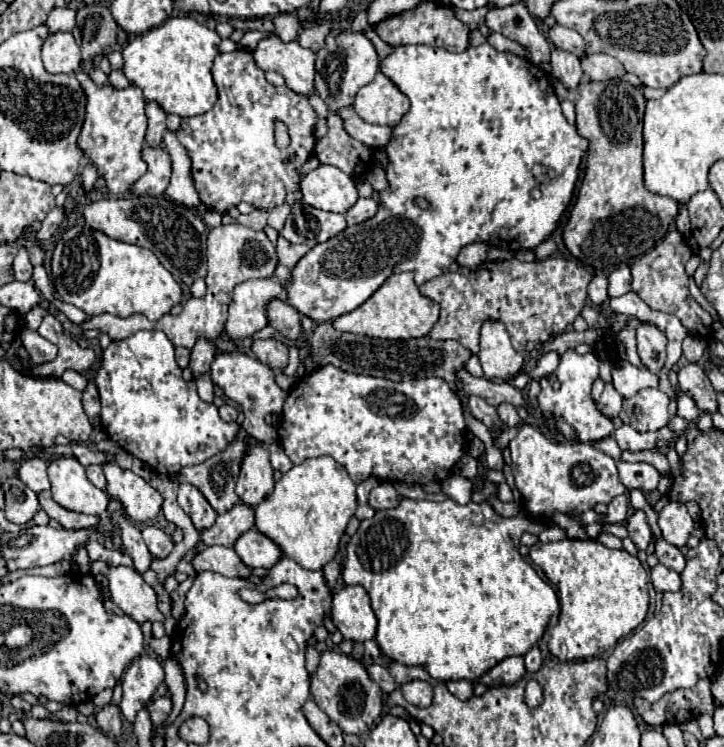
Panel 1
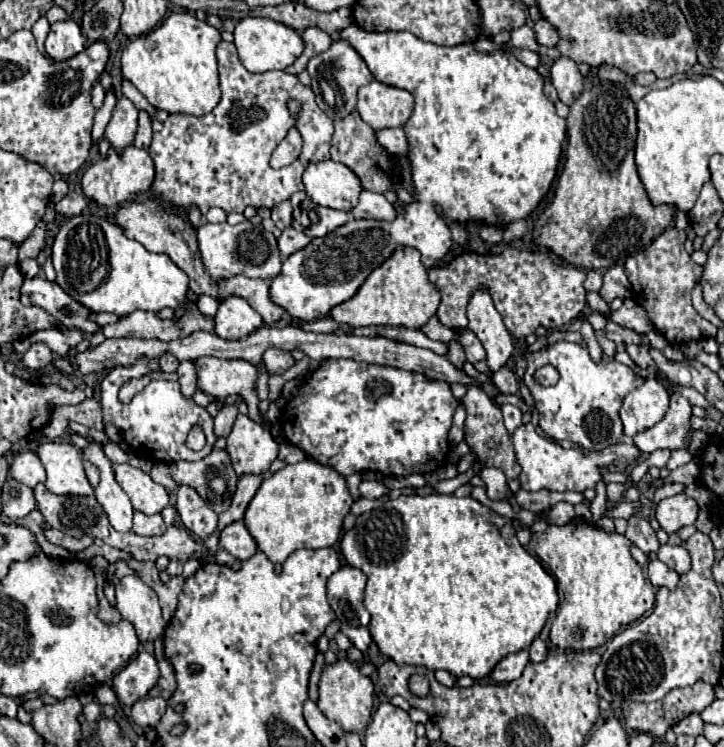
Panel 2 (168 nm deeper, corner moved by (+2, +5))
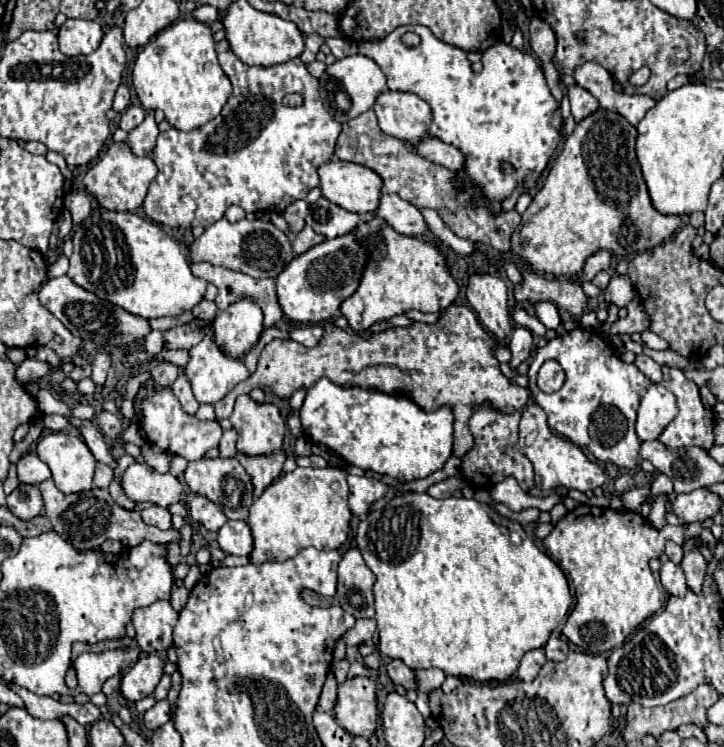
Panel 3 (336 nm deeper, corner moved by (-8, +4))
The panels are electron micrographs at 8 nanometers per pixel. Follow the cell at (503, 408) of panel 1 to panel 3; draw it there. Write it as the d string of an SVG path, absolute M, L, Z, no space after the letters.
M516 327L512 331L512 337L510 337L510 343L508 343L508 349L512 351L512 361L510 361L510 367L518 367L532 351L534 347L534 339L532 339L532 331L526 329L526 327Z

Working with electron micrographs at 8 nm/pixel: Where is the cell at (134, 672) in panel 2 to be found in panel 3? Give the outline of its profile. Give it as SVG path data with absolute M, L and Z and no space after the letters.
M156 653L144 655L124 673L120 691L128 701L138 701L146 695L152 695L162 673L164 673L164 661Z

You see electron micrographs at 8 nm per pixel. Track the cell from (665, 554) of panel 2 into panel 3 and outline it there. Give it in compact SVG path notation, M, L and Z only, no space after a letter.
M690 551L684 555L682 559L682 571L686 575L686 585L688 589L692 589L694 593L702 591L702 583L706 577L706 561L700 555L700 551Z

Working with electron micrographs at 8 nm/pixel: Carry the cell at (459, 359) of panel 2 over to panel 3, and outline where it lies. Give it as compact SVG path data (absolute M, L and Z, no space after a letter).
M454 303L450 307L446 307L442 311L440 319L432 325L414 321L408 327L392 327L392 329L380 331L368 339L354 335L354 333L346 333L340 327L328 327L324 333L324 339L314 349L308 349L308 347L304 347L296 341L290 341L290 339L274 339L260 353L258 369L246 381L238 383L222 401L218 401L214 405L216 421L228 419L236 397L242 393L250 393L254 387L268 387L276 397L290 399L296 389L308 389L318 379L328 377L330 381L334 381L340 387L362 387L362 389L374 389L374 391L382 391L382 393L406 395L424 411L434 411L434 409L440 409L442 405L450 405L452 413L454 413L454 455L464 457L474 447L472 433L468 431L468 419L472 417L472 413L478 407L488 403L496 411L514 413L514 411L522 411L530 399L528 389L514 385L510 379L506 379L500 373L500 363L494 357L496 347L498 347L498 341L494 337L490 337L490 333L480 325L474 311L468 305L454 305Z

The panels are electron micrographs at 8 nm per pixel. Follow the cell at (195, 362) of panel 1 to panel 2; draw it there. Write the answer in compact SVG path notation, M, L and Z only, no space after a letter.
M184 360L178 366L178 376L180 376L180 386L184 396L192 396L196 392L196 384L198 384L198 372L196 372L196 364L192 360Z

